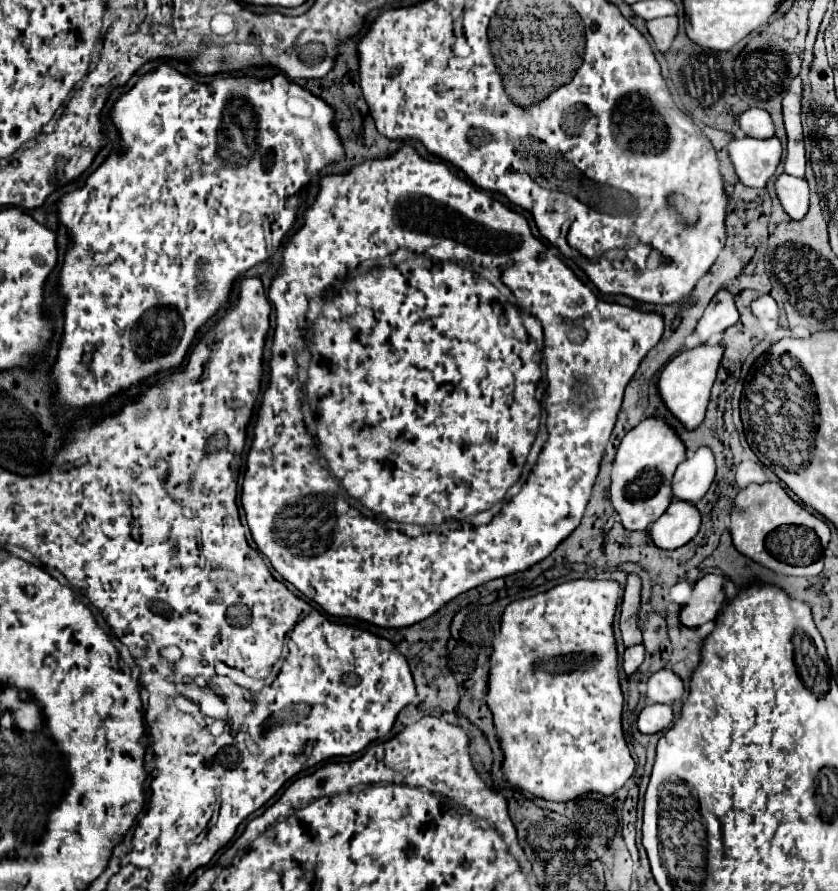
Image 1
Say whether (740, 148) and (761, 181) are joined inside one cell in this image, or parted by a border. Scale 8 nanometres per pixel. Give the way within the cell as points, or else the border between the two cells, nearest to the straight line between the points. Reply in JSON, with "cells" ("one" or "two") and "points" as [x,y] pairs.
{"cells":"one","points":[[757,163]]}

